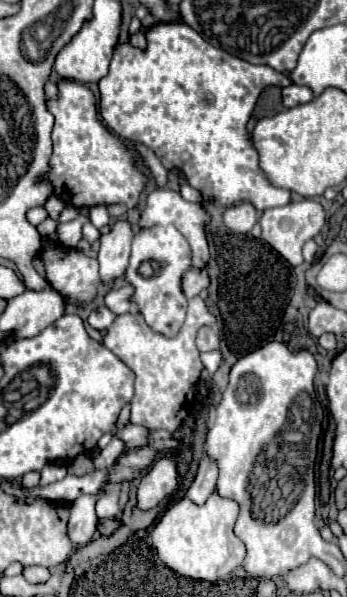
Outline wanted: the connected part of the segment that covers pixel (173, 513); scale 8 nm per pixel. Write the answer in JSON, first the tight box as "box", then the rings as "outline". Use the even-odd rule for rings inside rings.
{"box":[152,491,246,581],"outline":[[[216,491],[206,499],[204,505],[192,503],[188,497],[176,501],[156,523],[152,531],[152,547],[166,567],[190,579],[218,581],[228,577],[234,569],[244,563],[246,547],[234,535],[234,523],[238,519],[240,505],[232,499],[220,497]]]}

